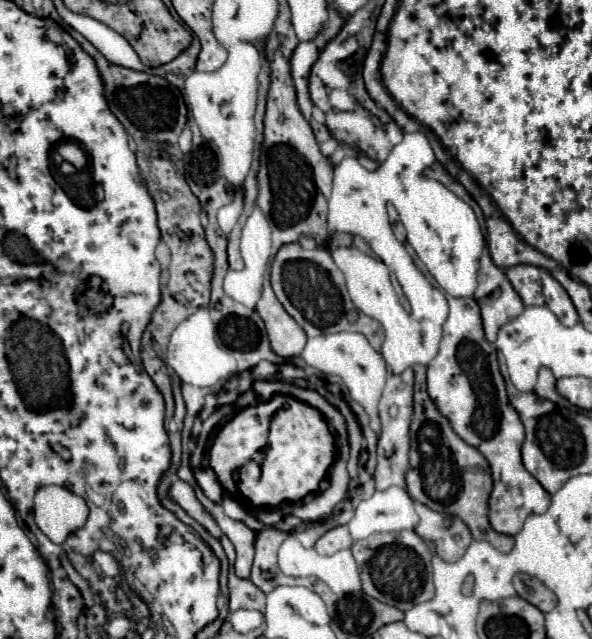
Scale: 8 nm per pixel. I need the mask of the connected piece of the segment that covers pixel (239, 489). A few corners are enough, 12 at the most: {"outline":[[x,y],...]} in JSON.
{"outline":[[284,394],[240,410],[210,466],[230,494],[278,506],[316,492],[334,436]]}

